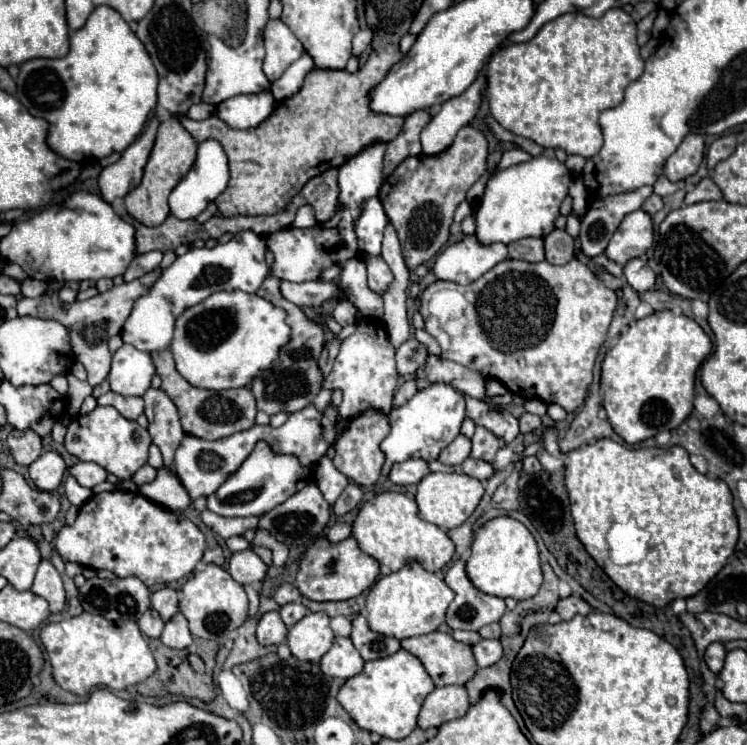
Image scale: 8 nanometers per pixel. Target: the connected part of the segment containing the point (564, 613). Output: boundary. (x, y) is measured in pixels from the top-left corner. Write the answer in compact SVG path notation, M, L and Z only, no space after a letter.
M571 595L571 597L567 597L567 599L559 599L555 611L561 615L563 621L569 621L569 619L573 619L577 613L587 615L587 613L591 611L591 607L589 607L589 603L585 603L581 597Z

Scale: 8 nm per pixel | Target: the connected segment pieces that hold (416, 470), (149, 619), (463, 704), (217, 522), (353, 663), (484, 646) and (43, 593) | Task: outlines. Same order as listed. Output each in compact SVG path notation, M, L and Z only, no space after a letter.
M409 459L409 461L393 465L389 479L397 485L415 485L429 473L431 471L429 471L429 465L425 459Z
M147 609L139 619L139 629L147 637L159 637L161 629L163 629L163 619L159 617L159 613L155 609Z
M445 685L445 687L435 687L423 701L417 725L421 729L427 727L439 727L445 721L457 719L465 715L469 709L469 697L465 693L465 687L461 685Z
M209 509L201 513L201 519L213 533L221 535L223 539L243 535L247 529L255 529L259 521L259 517L221 517Z
M335 637L331 649L321 657L321 671L329 677L349 679L363 669L363 659L349 637Z
M483 639L477 645L473 645L471 649L473 649L475 661L477 661L479 667L489 667L489 665L497 663L501 659L501 655L503 655L499 639Z
M43 559L39 563L31 591L49 603L51 613L59 613L65 607L65 591L63 591L61 575L47 559Z

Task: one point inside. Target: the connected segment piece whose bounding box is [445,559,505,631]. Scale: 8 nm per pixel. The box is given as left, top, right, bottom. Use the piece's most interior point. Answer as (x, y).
(471, 609)

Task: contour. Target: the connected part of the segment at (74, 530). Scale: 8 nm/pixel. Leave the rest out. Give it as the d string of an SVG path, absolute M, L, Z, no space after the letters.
M113 489L83 503L77 521L57 533L55 549L63 561L109 569L117 577L135 575L147 587L153 587L189 575L203 557L205 535L181 513L161 509L137 491Z

